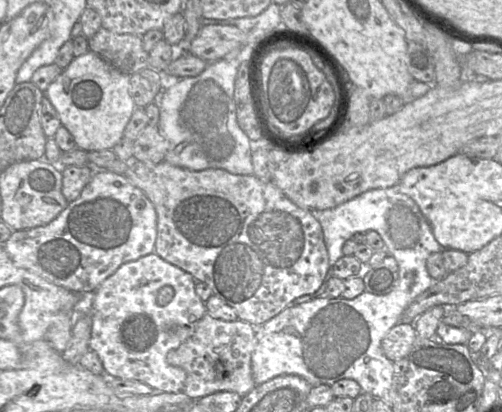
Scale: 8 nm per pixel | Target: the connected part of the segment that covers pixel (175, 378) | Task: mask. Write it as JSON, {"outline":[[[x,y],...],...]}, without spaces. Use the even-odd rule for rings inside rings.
{"outline":[[[155,252],[121,265],[108,277],[94,291],[90,312],[92,328],[89,349],[98,355],[104,373],[107,376],[143,382],[154,392],[183,392],[186,372],[180,367],[170,365],[166,356],[193,334],[196,324],[207,313],[205,303],[196,294],[195,285],[196,280],[190,273],[165,261]],[[164,286],[174,289],[174,297],[167,305],[159,306],[157,295]]]}

